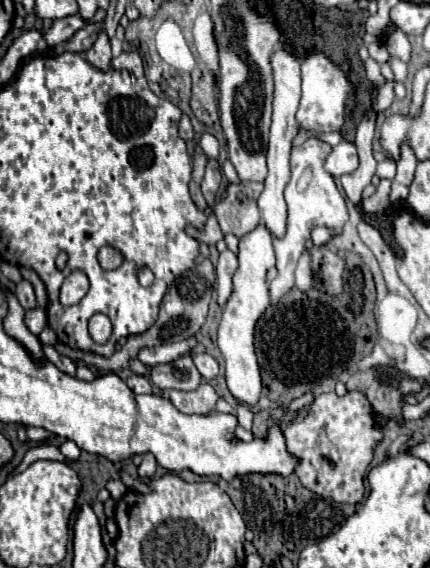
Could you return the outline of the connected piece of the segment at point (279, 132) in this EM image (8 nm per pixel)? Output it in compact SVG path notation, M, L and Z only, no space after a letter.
M280 46L274 56L272 56L272 72L274 72L274 102L272 102L272 126L270 126L270 148L268 148L268 176L264 180L264 190L258 198L258 210L262 216L262 224L270 230L272 236L280 238L286 232L286 202L284 202L284 188L290 180L290 148L292 148L292 140L298 134L298 124L296 124L296 110L298 110L298 102L300 102L300 60L286 50L284 46Z

